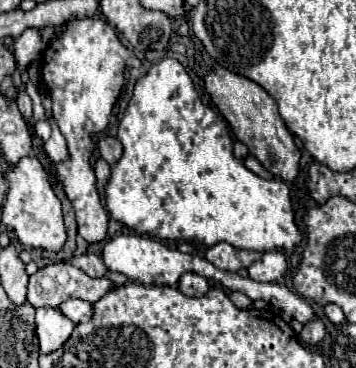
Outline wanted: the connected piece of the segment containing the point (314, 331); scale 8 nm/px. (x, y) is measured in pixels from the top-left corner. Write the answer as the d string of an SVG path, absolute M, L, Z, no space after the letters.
M315 318L315 320L311 320L311 324L303 326L303 330L299 332L299 340L307 346L317 346L325 334L327 334L325 324L319 318Z

